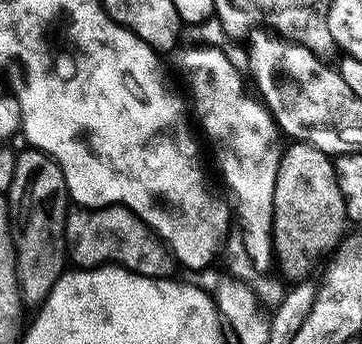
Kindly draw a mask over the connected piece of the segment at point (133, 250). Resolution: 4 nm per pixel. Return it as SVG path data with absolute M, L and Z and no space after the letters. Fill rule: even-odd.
M101 205L98 209L76 207L66 219L66 257L76 267L99 267L109 263L141 273L144 277L171 278L178 262L167 241L125 205Z

